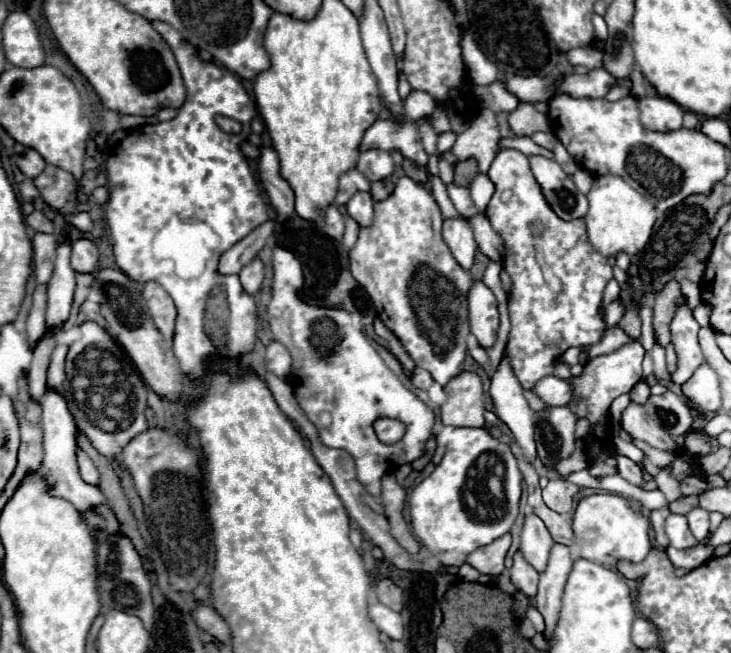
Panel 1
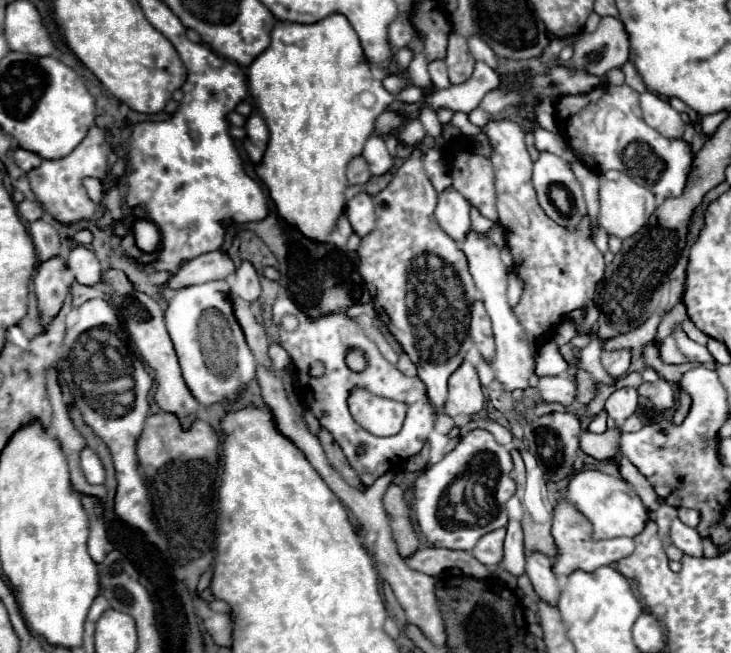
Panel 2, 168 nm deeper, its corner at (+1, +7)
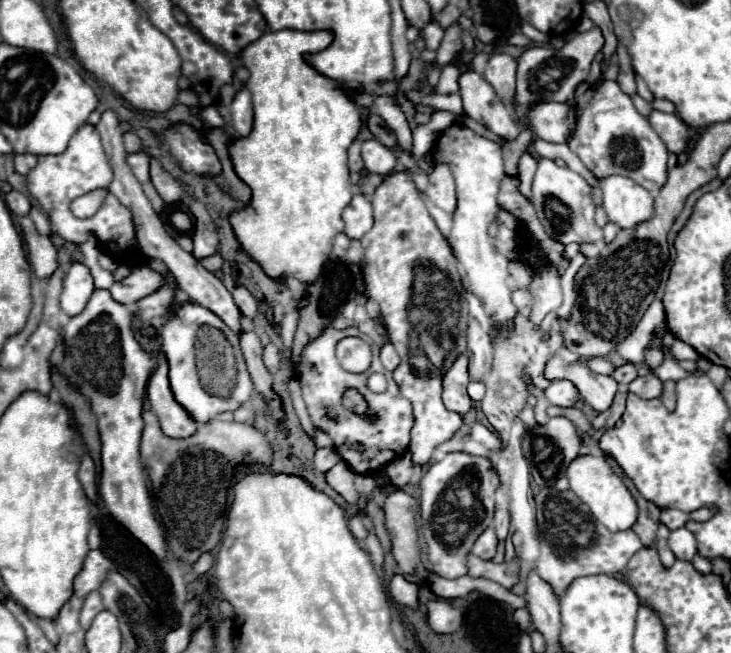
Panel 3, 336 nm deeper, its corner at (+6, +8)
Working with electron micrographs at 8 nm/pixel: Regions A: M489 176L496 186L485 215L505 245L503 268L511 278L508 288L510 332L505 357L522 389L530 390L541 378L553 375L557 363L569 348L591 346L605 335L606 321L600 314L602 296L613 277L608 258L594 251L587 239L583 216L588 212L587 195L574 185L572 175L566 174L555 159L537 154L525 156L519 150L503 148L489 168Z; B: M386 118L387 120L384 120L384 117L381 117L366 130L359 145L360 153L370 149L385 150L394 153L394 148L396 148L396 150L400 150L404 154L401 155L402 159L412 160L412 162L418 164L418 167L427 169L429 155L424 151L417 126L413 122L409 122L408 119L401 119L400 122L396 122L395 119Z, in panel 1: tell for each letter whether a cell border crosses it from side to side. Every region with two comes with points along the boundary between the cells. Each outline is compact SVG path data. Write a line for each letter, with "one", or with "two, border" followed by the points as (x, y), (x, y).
A: two, border (527, 156), (531, 172), (551, 209), (563, 219), (582, 218)
B: one

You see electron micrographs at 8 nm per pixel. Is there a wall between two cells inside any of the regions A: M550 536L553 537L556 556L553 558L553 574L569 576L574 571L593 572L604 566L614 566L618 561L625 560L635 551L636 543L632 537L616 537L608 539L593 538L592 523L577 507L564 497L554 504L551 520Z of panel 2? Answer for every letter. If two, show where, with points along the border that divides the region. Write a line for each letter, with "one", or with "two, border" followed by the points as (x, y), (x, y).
A: one

